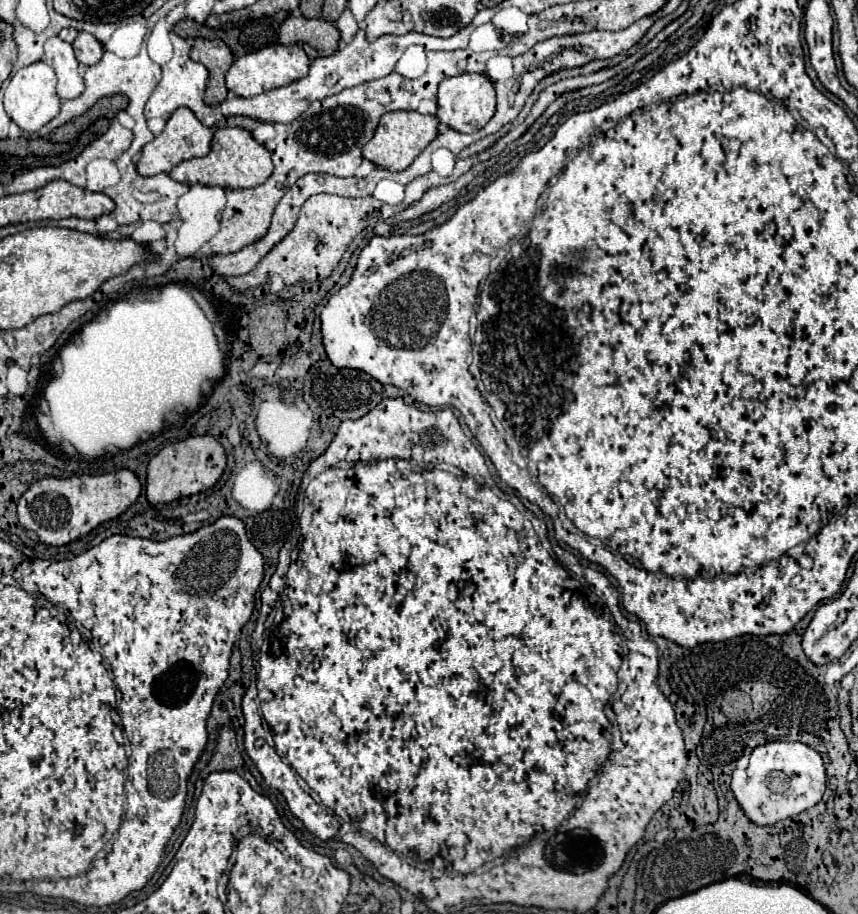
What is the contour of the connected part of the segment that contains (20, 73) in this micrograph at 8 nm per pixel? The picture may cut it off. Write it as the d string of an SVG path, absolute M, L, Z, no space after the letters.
M38 61L38 63L32 63L28 67L18 69L16 75L10 79L6 91L4 91L4 109L6 109L8 117L22 131L28 131L28 133L38 131L50 119L54 119L60 111L60 101L56 95L56 73L54 73L54 69L50 65L46 65L44 61Z

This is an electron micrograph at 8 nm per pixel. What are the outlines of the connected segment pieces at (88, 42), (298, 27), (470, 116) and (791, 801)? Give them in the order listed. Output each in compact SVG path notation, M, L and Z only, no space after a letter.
M80 31L78 37L76 37L76 41L74 41L72 45L74 45L76 59L78 59L80 63L84 63L84 65L94 65L94 63L98 63L98 61L102 59L102 55L104 55L102 43L100 43L94 35L90 35L90 33L86 33L86 31Z
M290 15L278 29L278 41L282 45L306 43L320 55L332 55L338 49L340 31L324 19L306 19Z
M462 73L456 77L446 77L438 87L438 111L440 123L448 125L458 133L474 133L482 129L496 111L496 93L490 79L482 73Z
M772 741L760 745L750 755L748 769L736 769L732 791L744 813L756 825L772 825L814 807L826 789L826 771L820 753L804 743Z

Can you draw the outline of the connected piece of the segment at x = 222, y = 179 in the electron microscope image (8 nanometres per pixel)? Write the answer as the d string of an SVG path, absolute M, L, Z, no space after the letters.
M220 127L216 129L212 143L210 143L210 153L204 157L194 157L188 161L178 163L168 177L172 177L178 183L186 185L216 185L216 187L226 187L226 189L250 189L262 185L270 175L272 175L272 159L270 153L266 151L264 145L256 143L250 131L240 129L240 127Z

